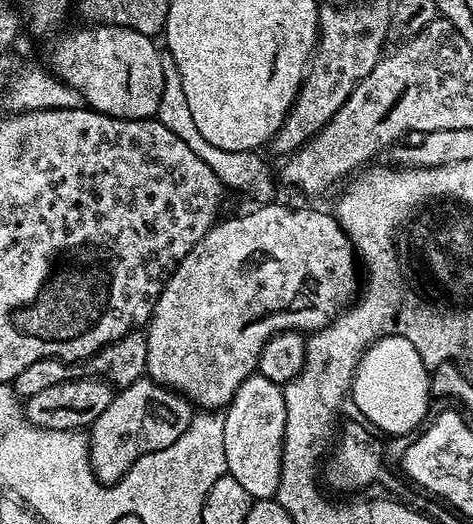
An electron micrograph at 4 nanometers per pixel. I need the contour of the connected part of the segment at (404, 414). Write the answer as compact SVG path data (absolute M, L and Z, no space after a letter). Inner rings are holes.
M390 334L378 339L364 350L356 361L356 367L349 373L347 414L357 416L365 424L381 424L387 428L395 440L405 438L407 428L417 420L423 420L427 398L431 398L431 386L427 380L429 367L423 358L415 356L415 348L405 334ZM427 384L427 393L425 392ZM373 418L401 418L401 420L373 420Z

